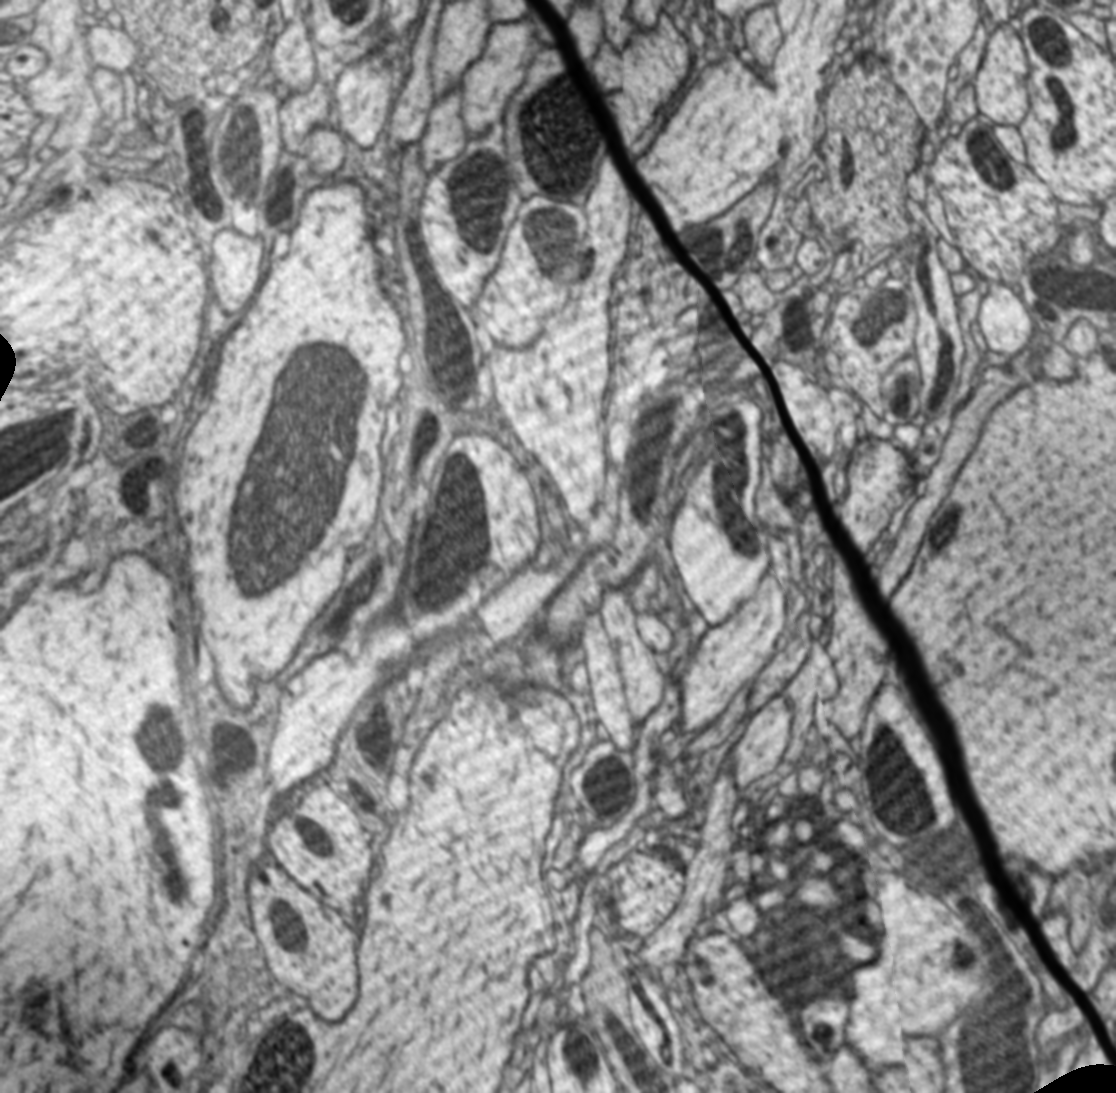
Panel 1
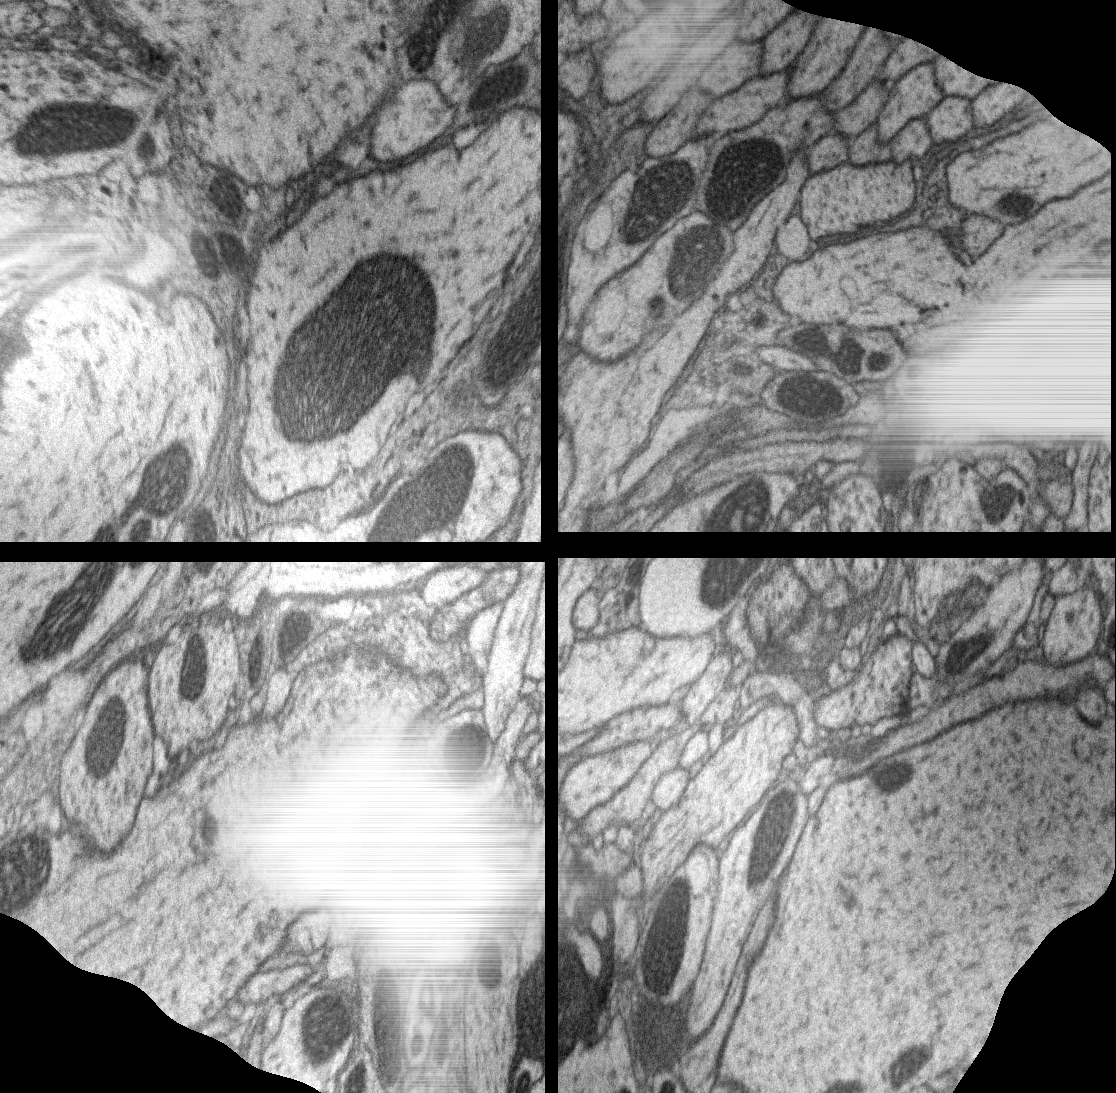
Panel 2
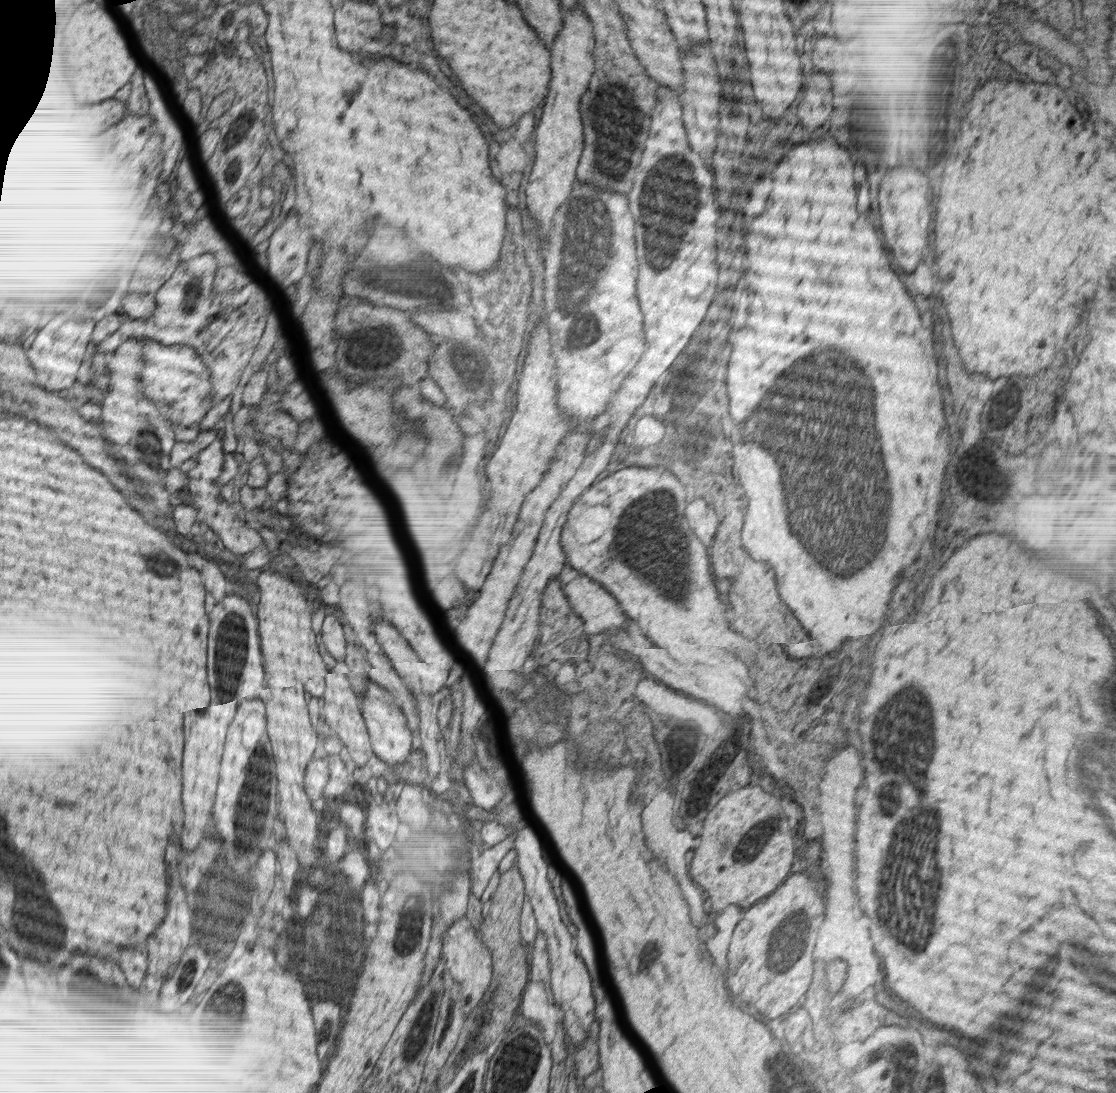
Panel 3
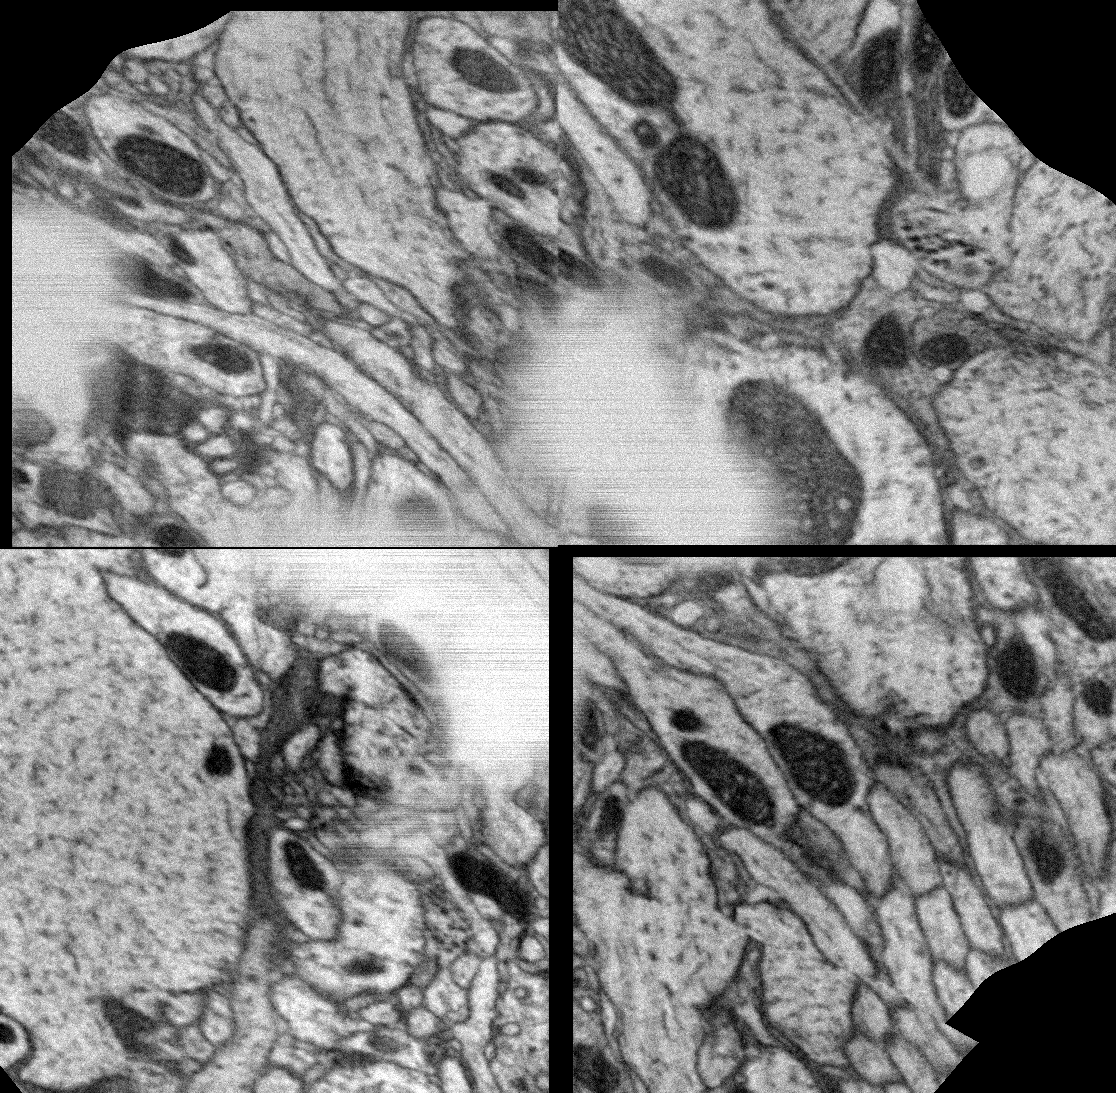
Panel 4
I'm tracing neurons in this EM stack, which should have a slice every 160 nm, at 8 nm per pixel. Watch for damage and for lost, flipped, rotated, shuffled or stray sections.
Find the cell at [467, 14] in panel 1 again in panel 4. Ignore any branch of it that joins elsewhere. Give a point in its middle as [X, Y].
[944, 942]

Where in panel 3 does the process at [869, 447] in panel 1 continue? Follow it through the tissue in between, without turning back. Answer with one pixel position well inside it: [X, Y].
[202, 495]

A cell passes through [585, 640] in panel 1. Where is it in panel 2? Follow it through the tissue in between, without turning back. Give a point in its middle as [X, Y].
[503, 682]

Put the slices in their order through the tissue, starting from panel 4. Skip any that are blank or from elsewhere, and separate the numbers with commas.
4, 3, 2, 1

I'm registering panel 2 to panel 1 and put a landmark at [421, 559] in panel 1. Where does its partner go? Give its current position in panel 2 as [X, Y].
[392, 496]

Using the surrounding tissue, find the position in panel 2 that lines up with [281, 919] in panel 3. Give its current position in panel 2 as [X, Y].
[610, 1024]

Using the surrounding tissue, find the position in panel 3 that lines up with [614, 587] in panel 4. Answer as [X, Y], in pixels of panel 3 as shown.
[584, 502]

